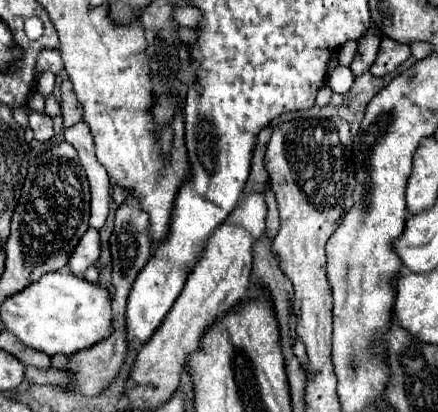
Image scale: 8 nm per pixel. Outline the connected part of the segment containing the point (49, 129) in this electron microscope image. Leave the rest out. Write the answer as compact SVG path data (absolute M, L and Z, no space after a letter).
M29 112L29 126L33 128L35 132L35 140L39 142L47 142L55 136L55 130L53 130L53 120L45 114L39 114L39 112Z

